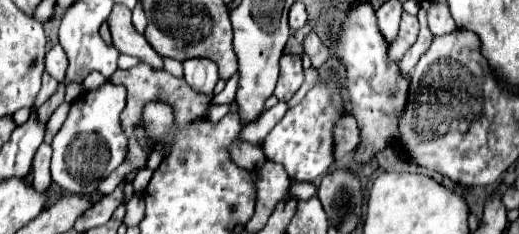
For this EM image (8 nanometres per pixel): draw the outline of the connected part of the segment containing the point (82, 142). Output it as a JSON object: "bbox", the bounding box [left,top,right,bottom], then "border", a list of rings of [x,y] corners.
{"bbox":[51,83,127,195],"border":[[[105,83],[97,91],[81,93],[69,109],[69,115],[53,139],[51,177],[61,189],[77,195],[91,195],[97,185],[113,171],[127,153],[125,133],[119,123],[119,113],[125,107],[125,87]]]}

